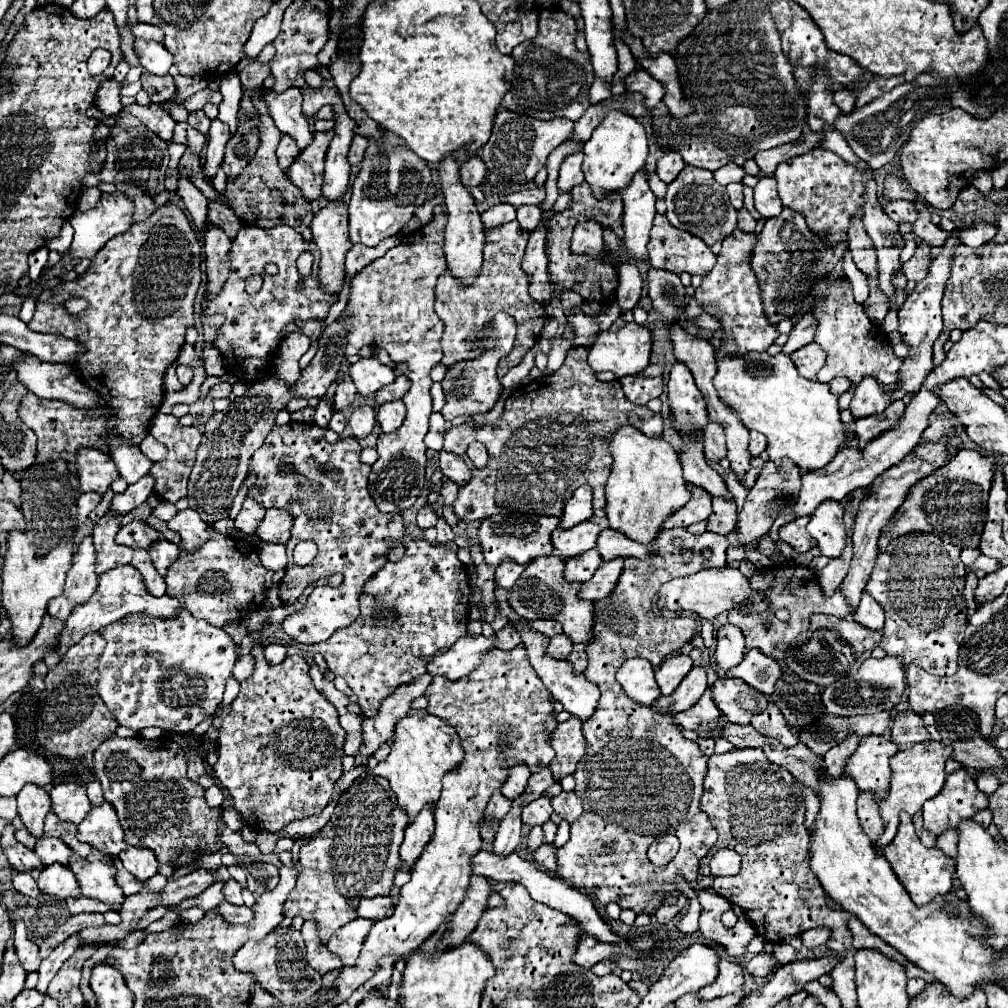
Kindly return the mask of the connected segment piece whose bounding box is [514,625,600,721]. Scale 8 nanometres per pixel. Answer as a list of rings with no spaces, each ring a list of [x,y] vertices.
[[[514,625],[514,627],[522,635],[522,643],[526,645],[530,663],[534,665],[538,677],[544,681],[544,685],[554,695],[554,699],[558,699],[564,705],[564,711],[568,711],[570,715],[578,717],[580,721],[588,721],[588,717],[592,717],[592,713],[596,711],[596,705],[598,705],[598,699],[600,699],[600,691],[596,689],[596,685],[592,685],[582,673],[580,675],[574,673],[572,663],[568,663],[568,661],[556,661],[556,659],[548,657],[544,653],[546,645],[548,645],[548,637],[546,635],[534,631],[530,625]]]

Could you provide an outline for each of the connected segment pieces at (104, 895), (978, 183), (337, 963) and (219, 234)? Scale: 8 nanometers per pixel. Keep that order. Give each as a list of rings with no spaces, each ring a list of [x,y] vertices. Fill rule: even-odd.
[[[92,849],[90,857],[86,859],[74,855],[74,859],[70,861],[70,871],[76,875],[84,897],[104,901],[112,907],[122,905],[124,893],[116,885],[116,867],[112,865],[112,857],[100,853],[98,849]]]
[[[988,171],[976,173],[976,179],[972,181],[972,185],[974,185],[982,195],[988,195],[988,193],[992,191],[992,179],[990,179],[990,173],[988,173]]]
[[[304,921],[301,934],[306,951],[308,951],[308,955],[306,955],[308,957],[308,963],[316,971],[320,971],[324,975],[324,973],[328,973],[332,969],[340,969],[342,967],[342,961],[334,953],[330,953],[320,942],[317,925],[314,921]]]
[[[210,225],[210,229],[204,233],[204,239],[204,263],[208,275],[206,293],[208,297],[216,297],[228,279],[228,253],[232,241],[228,241],[224,231],[216,229],[216,225]]]

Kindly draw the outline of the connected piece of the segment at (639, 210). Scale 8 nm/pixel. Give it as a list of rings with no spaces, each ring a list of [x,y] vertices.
[[[640,171],[632,183],[620,191],[624,201],[624,247],[634,261],[644,261],[644,247],[648,245],[652,221],[656,215],[656,197],[648,187],[646,173]]]

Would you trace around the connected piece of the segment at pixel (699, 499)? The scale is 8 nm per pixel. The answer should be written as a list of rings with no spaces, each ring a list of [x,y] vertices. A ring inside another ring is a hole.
[[[690,485],[688,489],[692,493],[690,501],[682,509],[678,509],[672,517],[668,517],[668,521],[664,523],[664,529],[688,527],[692,523],[708,519],[708,515],[712,513],[712,497],[710,497],[710,493],[706,493],[704,489],[700,489],[696,485]]]

